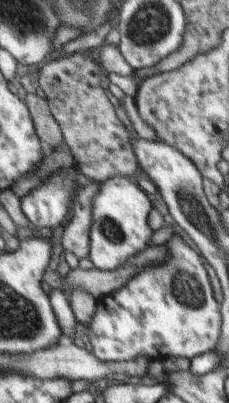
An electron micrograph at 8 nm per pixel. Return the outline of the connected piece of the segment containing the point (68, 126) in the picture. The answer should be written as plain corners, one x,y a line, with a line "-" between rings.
89,48
46,63
39,71
39,87
45,92
45,99
53,117
59,123
75,165
93,181
103,183
113,177
128,177
139,167
129,131
117,117
105,89
103,89
103,67
99,65
100,48

